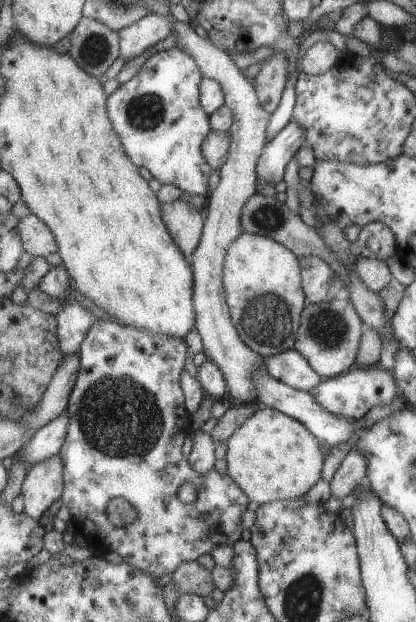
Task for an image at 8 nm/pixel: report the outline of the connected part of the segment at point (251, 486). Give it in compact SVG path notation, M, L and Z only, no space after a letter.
M262 406L227 441L227 473L248 499L259 504L298 499L322 478L320 440L301 421Z

